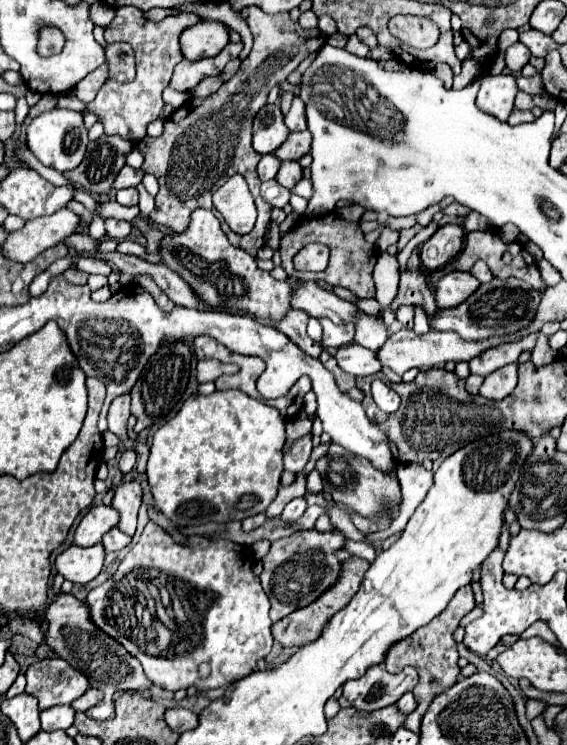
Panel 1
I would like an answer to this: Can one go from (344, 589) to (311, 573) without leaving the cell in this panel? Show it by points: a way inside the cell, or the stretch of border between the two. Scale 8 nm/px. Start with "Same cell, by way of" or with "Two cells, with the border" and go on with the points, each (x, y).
Two cells, with the border (273, 623), (291, 615), (294, 611), (315, 603), (316, 599), (319, 599), (329, 588), (333, 587), (333, 584), (337, 583), (341, 575), (343, 562)

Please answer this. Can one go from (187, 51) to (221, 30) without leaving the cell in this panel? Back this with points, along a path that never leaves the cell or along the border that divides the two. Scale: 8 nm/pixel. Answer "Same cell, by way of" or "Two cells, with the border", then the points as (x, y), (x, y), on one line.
Same cell, by way of (204, 37)

